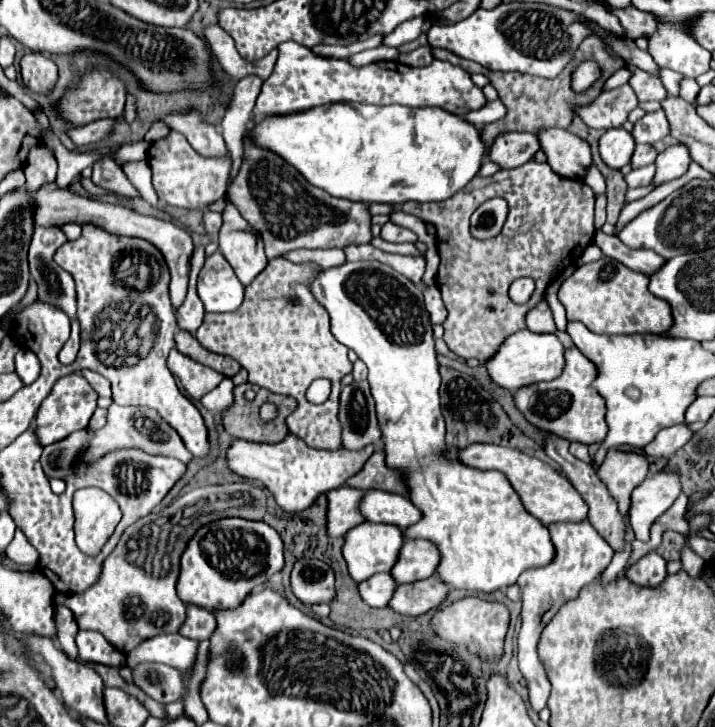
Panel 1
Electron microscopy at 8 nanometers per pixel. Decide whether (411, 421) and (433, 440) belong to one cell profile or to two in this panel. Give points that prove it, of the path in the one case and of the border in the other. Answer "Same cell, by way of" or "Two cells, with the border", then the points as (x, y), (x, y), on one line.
Same cell, by way of (426, 434)

